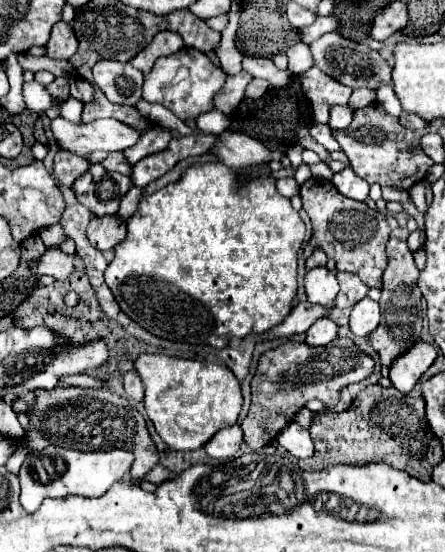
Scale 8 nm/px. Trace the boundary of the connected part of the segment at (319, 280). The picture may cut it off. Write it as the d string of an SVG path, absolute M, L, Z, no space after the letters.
M318 267L306 273L306 281L304 281L304 289L306 289L306 299L314 305L322 305L326 307L326 311L330 313L334 309L334 299L338 295L338 281L336 275L332 271L328 271L326 267Z

